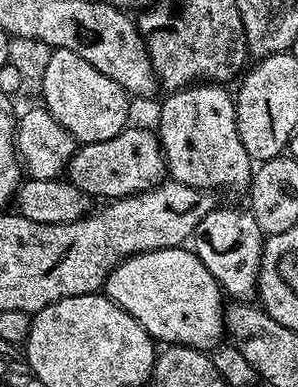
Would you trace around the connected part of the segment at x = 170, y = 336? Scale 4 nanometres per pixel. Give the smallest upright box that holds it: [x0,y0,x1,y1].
[105,246,225,350]

